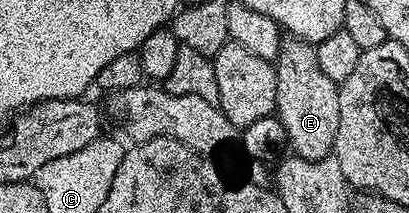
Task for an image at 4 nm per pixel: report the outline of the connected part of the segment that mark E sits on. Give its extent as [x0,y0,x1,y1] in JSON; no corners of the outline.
[274,38,340,159]

